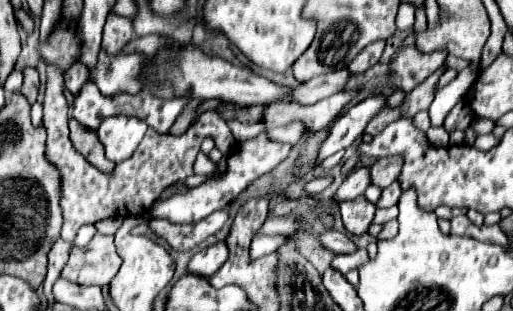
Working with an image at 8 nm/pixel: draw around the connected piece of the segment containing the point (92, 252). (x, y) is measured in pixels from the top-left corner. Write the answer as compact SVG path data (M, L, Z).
M95 233L87 247L71 247L71 257L63 267L61 277L79 285L109 285L119 271L121 257L115 251L113 235Z

